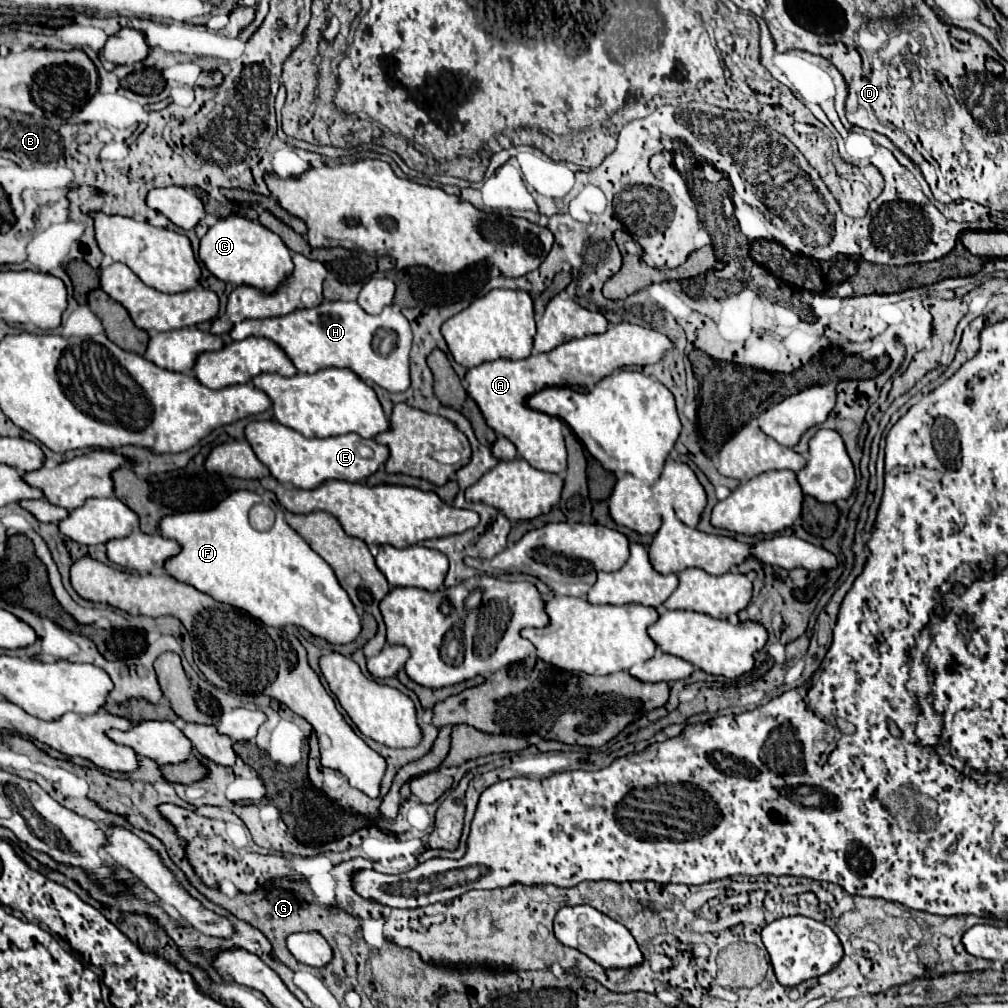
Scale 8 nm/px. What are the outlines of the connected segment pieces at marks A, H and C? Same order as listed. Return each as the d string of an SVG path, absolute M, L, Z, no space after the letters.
M623 322L611 326L603 334L569 340L545 354L533 354L525 360L495 360L471 368L465 374L465 382L467 382L465 390L469 398L473 398L475 404L479 406L487 426L493 428L495 434L509 438L523 460L527 460L533 468L563 474L567 468L565 440L561 434L563 422L559 418L529 408L527 400L535 392L551 386L555 388L587 386L591 382L589 372L593 372L593 384L597 384L605 376L613 374L613 370L617 368L655 364L671 348L673 348L673 340L667 338L665 334L655 332L651 328Z
M323 300L315 308L303 308L285 316L277 318L263 318L263 320L243 320L233 326L229 332L231 340L245 340L249 336L261 336L275 342L287 358L293 362L297 372L313 374L323 368L349 368L355 372L363 382L373 382L389 392L403 392L409 388L409 348L411 348L411 328L407 318L395 310L393 306L385 306L381 314L371 316L367 314L357 302L327 302Z
M229 216L211 226L201 238L199 260L215 278L233 286L253 286L265 294L273 294L293 270L291 252L283 240L271 230L243 216Z

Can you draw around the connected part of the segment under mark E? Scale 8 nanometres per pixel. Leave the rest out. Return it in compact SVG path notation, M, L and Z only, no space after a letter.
M253 420L245 426L245 438L251 444L257 458L269 468L271 476L281 484L291 484L295 488L313 490L327 480L361 482L377 472L389 458L389 448L377 444L375 440L363 440L357 434L343 434L331 438L305 438L299 432L285 428L279 422Z

